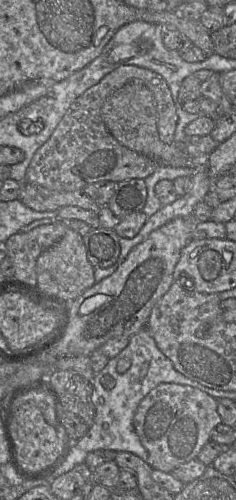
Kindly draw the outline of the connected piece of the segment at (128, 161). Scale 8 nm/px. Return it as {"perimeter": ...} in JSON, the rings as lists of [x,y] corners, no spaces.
{"perimeter":[[[135,65],[119,66],[73,101],[50,138],[35,152],[26,171],[26,181],[52,191],[68,192],[82,190],[88,184],[99,181],[117,183],[134,178],[145,179],[153,174],[159,164],[120,144],[108,131],[101,117],[105,100],[132,79],[141,80],[152,92],[159,137],[165,144],[173,144],[178,115],[164,78],[154,71]]]}

